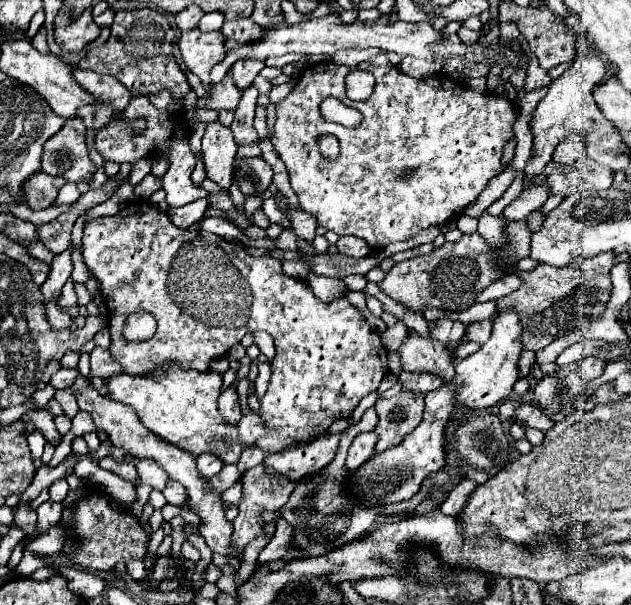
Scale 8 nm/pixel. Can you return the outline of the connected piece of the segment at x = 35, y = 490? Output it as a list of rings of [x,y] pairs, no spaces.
[[[69,456],[69,458],[67,458],[67,460],[63,460],[57,468],[51,468],[51,470],[49,470],[49,466],[41,466],[41,468],[37,470],[37,474],[35,474],[33,482],[29,484],[29,488],[23,492],[21,500],[23,500],[23,502],[29,502],[29,500],[37,498],[37,496],[39,496],[39,492],[41,492],[43,488],[49,488],[55,480],[59,480],[61,476],[65,476],[67,468],[69,468],[69,466],[73,466],[73,464],[77,464],[79,460],[81,460],[81,456]]]

